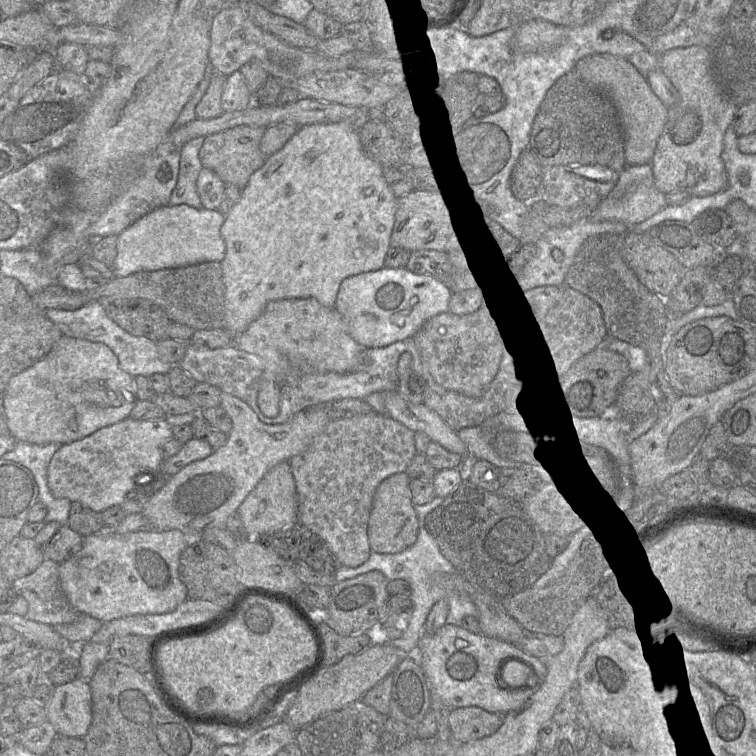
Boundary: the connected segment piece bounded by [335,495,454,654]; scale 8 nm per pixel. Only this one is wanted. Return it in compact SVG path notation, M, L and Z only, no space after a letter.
M435 496L435 498L423 505L415 505L415 510L419 520L419 533L416 542L409 548L398 553L376 553L371 552L368 560L356 568L340 566L335 574L335 581L341 582L347 579L354 578L360 574L370 571L379 571L383 573L388 580L403 579L411 586L410 598L413 602L413 610L405 619L405 630L399 638L389 641L389 644L401 649L406 654L415 654L420 638L424 635L424 625L433 605L441 600L447 598L449 592L444 588L434 586L432 578L432 570L439 569L454 569L453 565L441 554L437 542L427 531L425 526L426 516L435 508L440 506L445 497Z

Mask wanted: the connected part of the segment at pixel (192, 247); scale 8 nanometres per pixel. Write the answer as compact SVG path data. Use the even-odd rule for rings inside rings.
M186 204L165 205L148 212L118 235L117 256L112 265L114 277L221 262L226 251L220 234L224 221L225 215L218 210L196 209Z

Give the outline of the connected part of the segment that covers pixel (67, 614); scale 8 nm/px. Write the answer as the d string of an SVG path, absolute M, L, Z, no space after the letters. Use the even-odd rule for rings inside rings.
M44 559L32 573L13 581L11 589L28 603L26 618L54 627L75 622L79 613L71 606L59 583L59 564Z

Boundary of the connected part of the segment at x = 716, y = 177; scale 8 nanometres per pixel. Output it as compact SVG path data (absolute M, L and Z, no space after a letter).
M703 46L675 48L659 56L659 69L677 89L679 98L668 108L667 120L650 162L656 189L667 194L683 190L692 196L708 196L723 190L728 177L721 154L726 129L731 126L737 105L718 85L712 53Z

